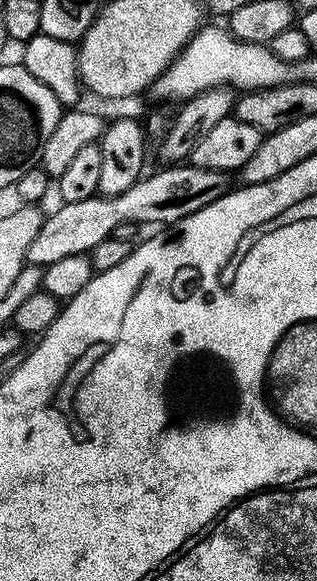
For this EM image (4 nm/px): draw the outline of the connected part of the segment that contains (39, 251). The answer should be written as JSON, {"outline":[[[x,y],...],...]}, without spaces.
{"outline":[[[188,162],[174,163],[172,166],[161,166],[158,172],[150,171],[142,175],[141,179],[131,186],[131,190],[123,190],[123,194],[114,196],[103,196],[96,194],[81,202],[62,203],[61,208],[57,208],[53,213],[46,215],[39,226],[38,233],[31,240],[27,248],[25,259],[30,265],[46,266],[53,262],[62,261],[72,255],[89,254],[93,248],[103,242],[104,239],[112,237],[124,224],[161,224],[157,226],[172,226],[187,214],[195,214],[195,210],[203,210],[211,202],[215,202],[230,191],[230,173],[219,170],[207,170],[206,168],[196,168]]]}

